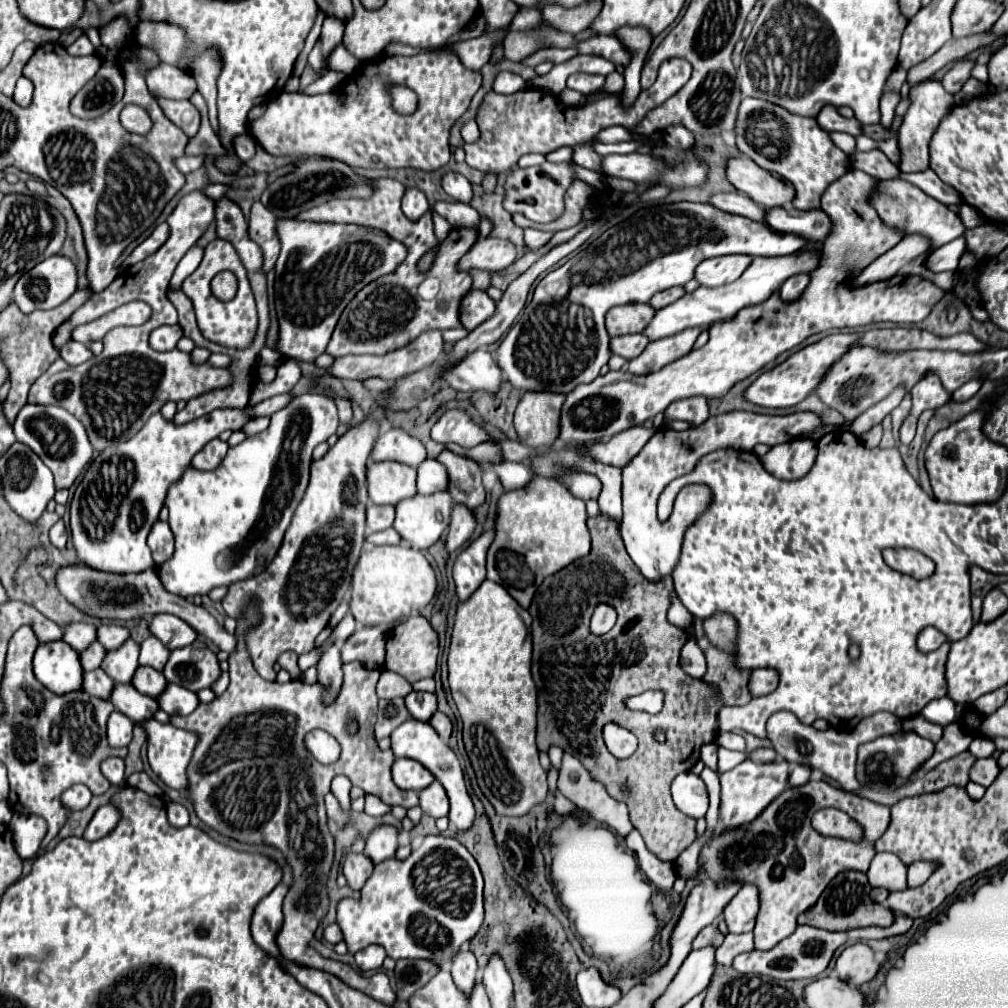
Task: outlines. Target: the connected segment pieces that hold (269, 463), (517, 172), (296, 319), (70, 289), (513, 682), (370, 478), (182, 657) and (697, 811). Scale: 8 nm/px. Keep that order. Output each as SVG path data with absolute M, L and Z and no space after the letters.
M311 391L311 393L303 393L303 395L295 397L285 409L273 413L271 425L269 425L265 431L261 431L261 433L257 433L257 435L251 435L251 437L245 439L243 443L231 447L217 469L201 471L201 469L195 469L193 465L189 465L189 467L185 469L185 473L181 475L181 479L177 479L177 483L173 483L173 485L169 487L169 493L167 493L167 499L165 499L165 505L167 505L167 509L169 509L169 525L171 525L171 531L173 531L173 535L175 535L175 555L173 555L167 563L163 563L161 567L157 567L157 573L159 573L161 583L165 585L165 589L171 591L171 593L175 593L175 595L181 595L181 597L207 595L207 593L209 593L211 589L215 589L215 587L221 587L221 585L229 587L229 585L233 585L233 583L237 583L237 581L249 579L249 577L257 575L259 571L263 571L263 569L267 567L267 561L273 559L275 553L277 553L277 549L281 547L283 535L285 535L287 527L291 525L293 513L295 513L297 505L301 503L301 499L303 499L303 495L305 495L305 489L307 489L307 485L309 485L309 469L311 469L311 463L313 463L313 449L315 449L319 443L327 441L331 435L335 435L337 427L339 427L339 417L337 417L337 405L335 405L335 401L333 401L333 399L327 399L327 397L319 395L319 393L313 393L313 391Z
M543 163L539 167L529 167L529 169L513 169L507 175L505 181L505 209L509 213L523 213L527 219L537 221L537 223L549 223L561 217L565 211L564 197L569 181L573 181L575 175L571 171L571 163Z
M277 219L281 255L275 265L275 309L279 315L279 353L315 361L325 353L331 333L347 303L371 281L393 273L407 257L407 247L377 229L353 223Z
M51 255L37 263L31 271L23 273L15 285L13 301L21 311L53 309L67 301L77 291L77 269L71 259Z
M485 579L479 589L471 595L471 599L467 599L465 603L459 603L457 607L457 615L455 615L455 627L453 627L453 637L451 637L451 649L449 649L449 659L447 659L447 665L449 665L449 685L451 685L451 695L453 695L453 701L457 705L457 711L463 719L463 743L465 743L465 749L467 749L467 755L471 759L471 765L475 769L475 775L477 775L477 781L479 781L479 787L483 791L483 795L489 799L489 803L495 807L497 815L507 815L507 817L521 817L521 815L527 815L533 807L541 805L547 797L547 773L545 769L541 767L539 763L539 750L536 744L536 714L537 714L537 688L533 683L531 675L531 659L532 659L532 645L531 635L529 633L529 627L531 627L533 619L530 613L527 613L523 607L519 607L519 603L501 587L497 585L495 581L489 581Z
M381 461L381 463L371 463L367 467L367 489L369 497L373 503L379 505L395 505L401 499L411 499L417 495L417 471L411 467L405 467L403 463L393 463L393 461Z
M197 641L189 647L181 647L171 653L169 663L163 669L169 683L181 685L189 691L201 691L211 687L221 677L217 655L205 645L197 647Z
M691 771L679 773L671 785L671 793L681 813L693 819L705 817L709 809L709 797L707 797L707 787L699 775Z

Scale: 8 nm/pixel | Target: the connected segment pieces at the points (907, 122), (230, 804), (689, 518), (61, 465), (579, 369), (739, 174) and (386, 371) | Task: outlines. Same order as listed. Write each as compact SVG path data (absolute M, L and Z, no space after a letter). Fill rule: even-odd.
M929 77L917 85L913 85L909 89L909 99L911 99L911 105L903 117L903 123L899 127L899 135L897 135L897 141L899 141L899 149L901 149L901 171L903 173L913 173L913 171L925 171L929 167L929 139L933 135L933 131L937 129L937 123L941 121L941 117L955 105L955 99L951 93L947 93L941 85L939 79L935 77Z
M243 617L237 623L237 651L229 655L231 683L227 691L211 703L201 703L189 717L171 717L175 727L199 733L197 749L187 767L189 799L193 801L195 811L199 811L199 819L221 835L247 843L269 843L285 853L295 879L283 901L285 921L277 935L277 945L283 957L333 973L347 985L391 1007L395 1003L395 993L383 971L363 977L351 965L325 959L309 945L319 925L313 913L319 905L319 895L325 891L323 879L333 863L333 835L327 829L323 803L331 779L335 775L345 775L353 785L361 787L365 793L377 795L387 805L403 805L409 809L419 803L417 791L403 791L393 783L391 765L395 763L395 755L391 749L381 751L373 735L377 719L375 685L381 671L367 669L361 663L345 663L343 685L335 699L325 703L325 687L321 683L309 685L301 679L291 679L291 683L287 681L281 685L263 679L253 669L243 645L247 627L249 619ZM349 717L359 721L359 731L355 735L345 731L345 721ZM315 727L329 731L339 741L341 757L337 763L321 765L303 747L305 733Z
M727 411L721 415L709 417L705 423L687 429L687 431L673 431L673 429L657 429L641 453L623 469L623 523L621 523L621 537L625 541L627 553L641 571L641 575L655 583L673 573L681 557L683 537L703 511L709 509L711 503L711 489L706 485L695 484L685 486L677 495L671 516L665 523L657 519L657 499L667 483L673 479L691 473L693 467L711 451L717 449L737 449L737 451L751 451L757 443L765 443L769 447L787 443L793 439L811 437L817 429L823 427L823 421L813 411L801 411L791 415L761 415L751 411Z
M25 405L19 411L13 429L15 429L17 441L31 447L43 459L43 463L47 463L47 467L53 471L57 489L69 489L73 481L81 475L81 471L87 467L87 463L91 461L93 447L89 443L83 423L61 407Z
M643 203L629 217L619 219L609 229L605 229L593 243L575 253L563 267L547 273L539 281L531 303L525 307L525 313L513 323L497 349L499 367L507 381L517 389L567 395L577 385L591 383L595 377L599 377L601 367L607 365L611 357L611 337L605 329L605 313L609 307L649 303L649 299L659 291L679 285L683 287L695 277L697 265L709 257L733 253L745 253L751 257L789 255L803 245L805 239L797 239L797 235L781 235L763 223L753 223L747 217L725 213L711 203Z
M729 159L727 177L737 187L737 191L749 195L757 205L763 205L765 209L789 207L795 199L795 189L791 183L783 181L767 169L761 169L757 163L753 163L753 159Z
M425 331L407 347L391 351L387 355L345 355L345 357L337 357L333 367L327 369L327 371L333 377L345 377L345 379L363 381L367 377L381 377L385 381L393 381L401 375L409 375L411 371L419 371L421 367L429 367L429 363L435 363L437 359L441 359L443 353L445 353L445 343L441 339L441 331Z

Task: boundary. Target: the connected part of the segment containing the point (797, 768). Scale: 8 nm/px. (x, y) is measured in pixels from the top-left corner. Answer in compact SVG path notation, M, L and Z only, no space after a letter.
M791 763L791 775L789 775L789 785L801 785L807 783L811 777L813 769L809 769L809 765L799 765L799 763Z

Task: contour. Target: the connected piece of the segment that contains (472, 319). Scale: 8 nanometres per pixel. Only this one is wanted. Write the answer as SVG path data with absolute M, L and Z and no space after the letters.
M473 289L465 299L463 299L463 305L461 305L461 313L459 313L459 319L463 323L463 327L467 331L473 331L475 327L479 327L483 321L487 321L493 313L495 313L495 301L485 293L485 291L477 291Z

